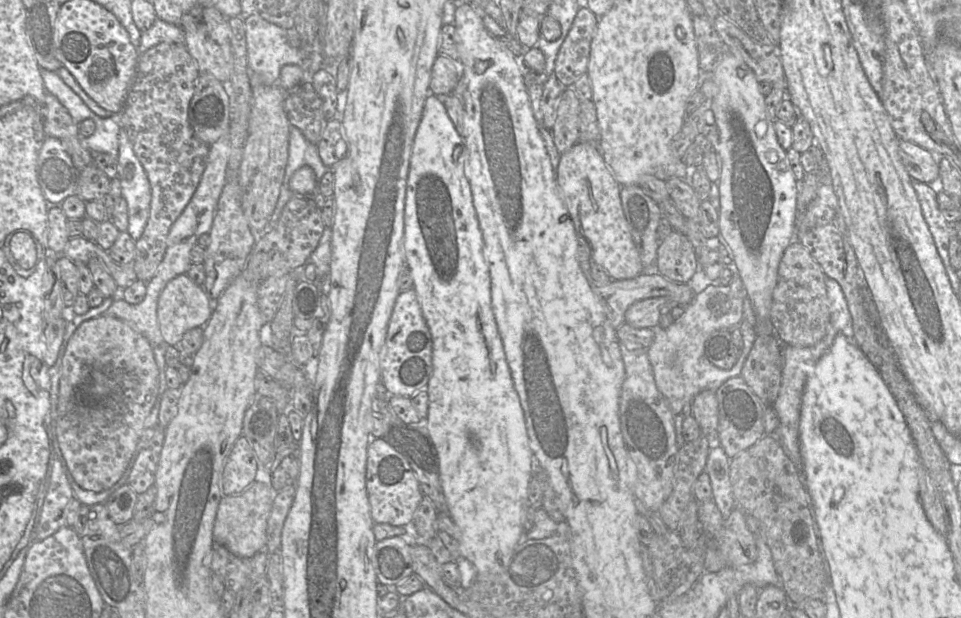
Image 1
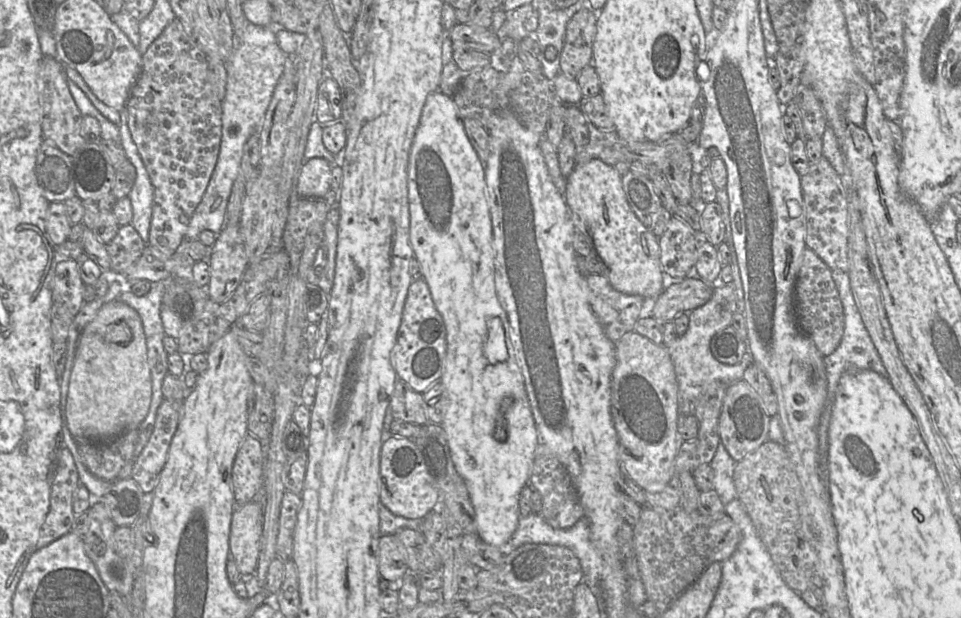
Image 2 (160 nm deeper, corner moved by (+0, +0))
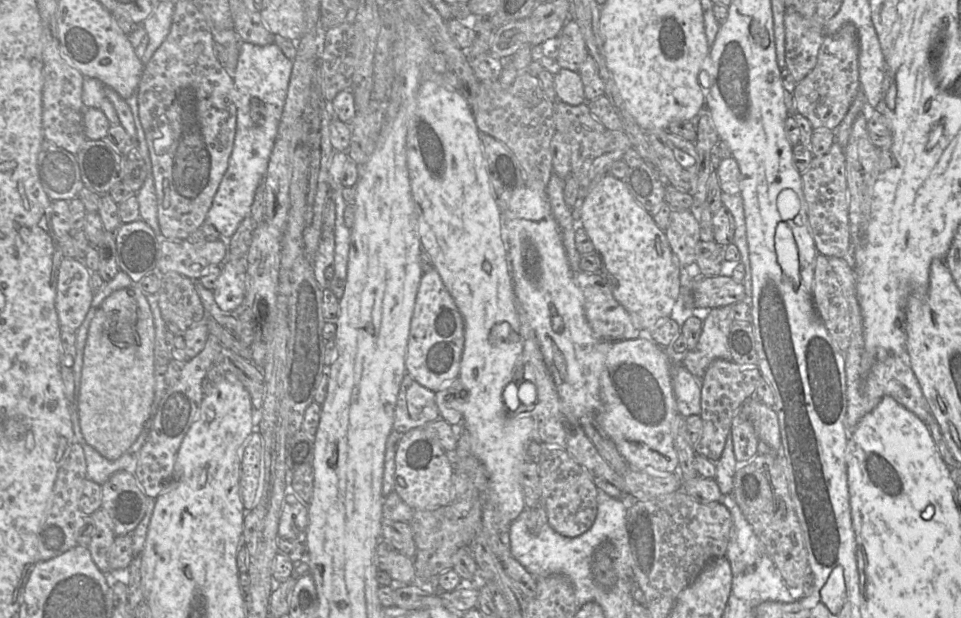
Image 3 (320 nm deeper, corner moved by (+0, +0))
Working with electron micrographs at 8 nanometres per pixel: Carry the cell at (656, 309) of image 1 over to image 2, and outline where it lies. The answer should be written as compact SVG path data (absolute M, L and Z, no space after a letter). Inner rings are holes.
M686 278L672 284L654 299L652 317L670 321L680 313L703 306L713 293L714 288L709 284L694 278Z

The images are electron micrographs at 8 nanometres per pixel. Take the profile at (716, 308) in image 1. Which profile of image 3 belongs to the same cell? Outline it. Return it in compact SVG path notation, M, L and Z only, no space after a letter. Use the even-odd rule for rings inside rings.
M732 305L721 306L707 311L700 312L703 315L702 331L694 351L700 354L700 360L694 367L694 375L697 379L703 377L708 366L715 360L730 360L730 353L728 349L728 334L729 329L734 321Z

